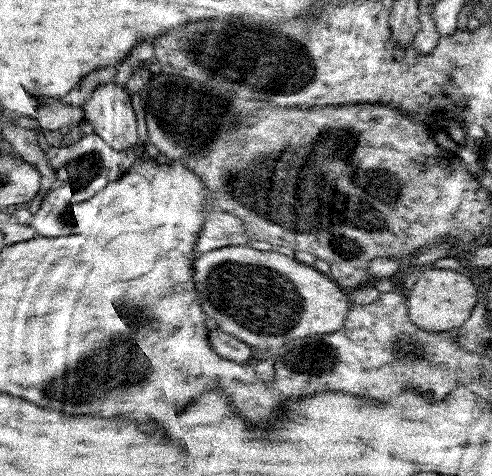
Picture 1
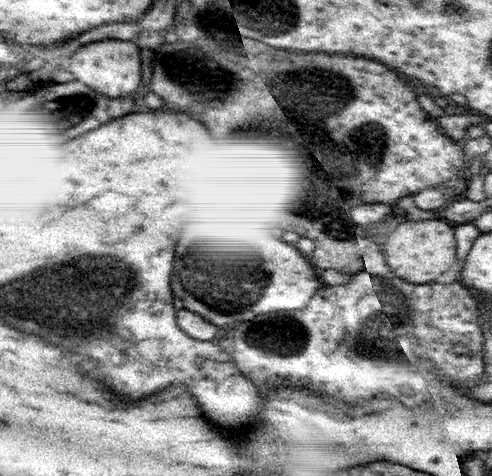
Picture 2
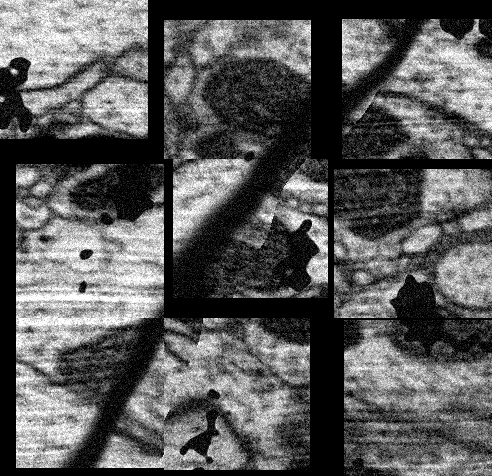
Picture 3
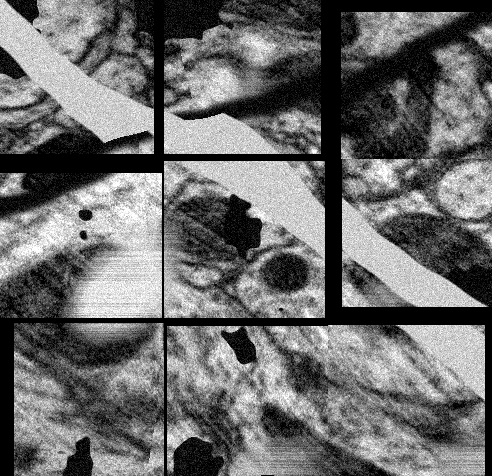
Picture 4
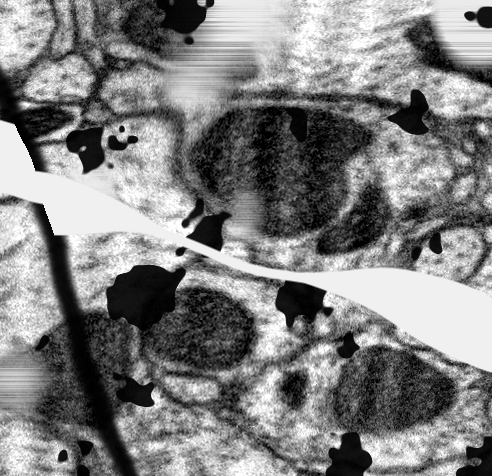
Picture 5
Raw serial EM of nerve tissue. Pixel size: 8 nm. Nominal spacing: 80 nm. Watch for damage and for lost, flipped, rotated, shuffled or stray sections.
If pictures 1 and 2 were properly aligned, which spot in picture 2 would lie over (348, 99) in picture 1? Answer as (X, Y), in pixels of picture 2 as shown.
(330, 46)

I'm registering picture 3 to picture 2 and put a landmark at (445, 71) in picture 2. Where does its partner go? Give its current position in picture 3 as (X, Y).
(488, 104)

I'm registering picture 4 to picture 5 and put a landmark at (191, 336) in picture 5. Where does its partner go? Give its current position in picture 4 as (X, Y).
(196, 239)

